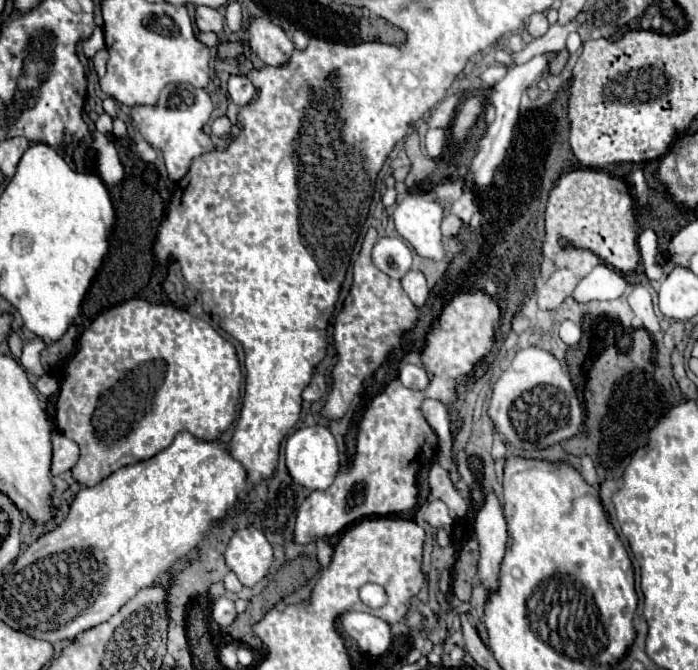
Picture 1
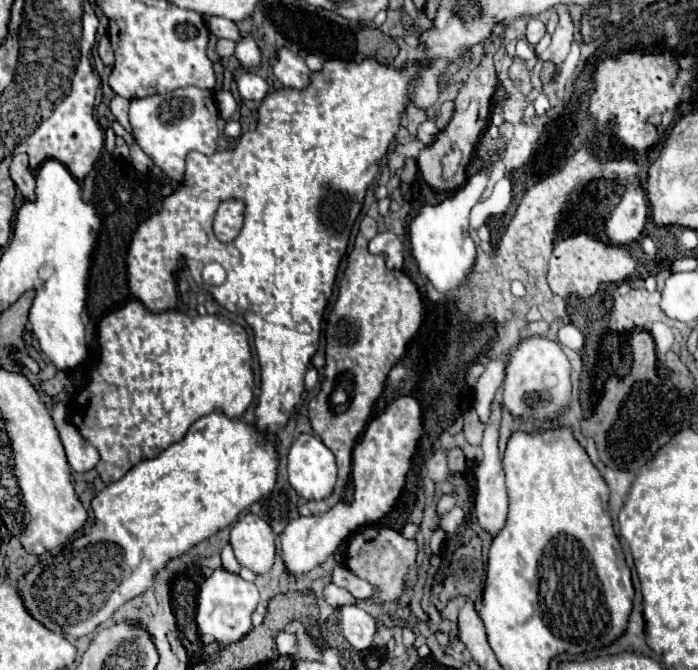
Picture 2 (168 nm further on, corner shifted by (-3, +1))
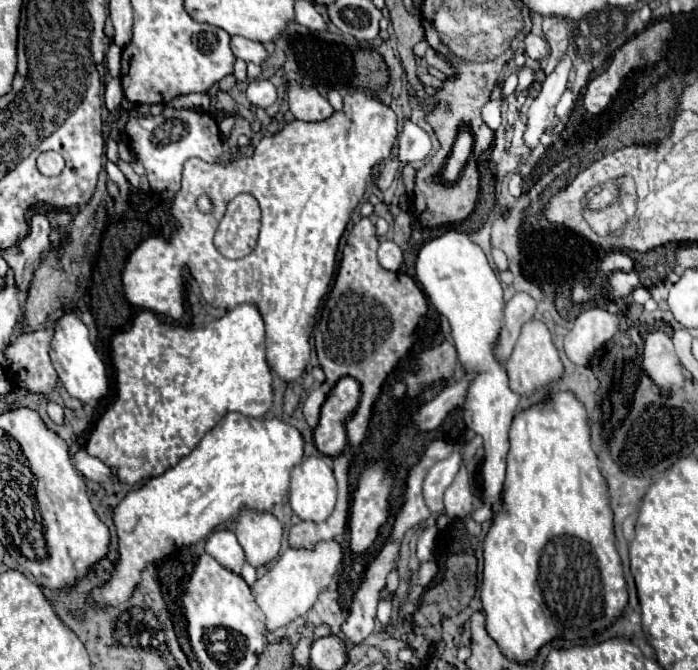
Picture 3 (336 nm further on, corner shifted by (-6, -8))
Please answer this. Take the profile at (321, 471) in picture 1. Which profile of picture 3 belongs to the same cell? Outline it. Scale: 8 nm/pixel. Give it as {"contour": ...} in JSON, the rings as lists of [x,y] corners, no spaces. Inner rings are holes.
{"contour":[[[305,457],[301,465],[297,465],[291,471],[291,491],[289,491],[289,503],[293,513],[301,521],[313,521],[313,523],[323,523],[335,509],[335,499],[337,499],[337,481],[331,471],[331,467],[319,459],[319,457]]]}

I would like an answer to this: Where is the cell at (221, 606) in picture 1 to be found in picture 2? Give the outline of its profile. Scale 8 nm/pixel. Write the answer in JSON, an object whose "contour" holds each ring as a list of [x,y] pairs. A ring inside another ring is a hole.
{"contour":[[[214,570],[200,586],[196,624],[202,640],[216,640],[220,644],[232,644],[240,640],[252,628],[250,614],[258,604],[258,590],[252,582],[242,580],[238,574],[226,570]]]}

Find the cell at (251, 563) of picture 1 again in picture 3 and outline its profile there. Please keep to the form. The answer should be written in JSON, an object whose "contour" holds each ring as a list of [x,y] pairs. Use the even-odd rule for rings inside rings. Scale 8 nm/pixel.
{"contour":[[[243,507],[237,515],[235,535],[253,567],[273,561],[281,549],[283,527],[281,521],[269,511],[253,511]]]}

